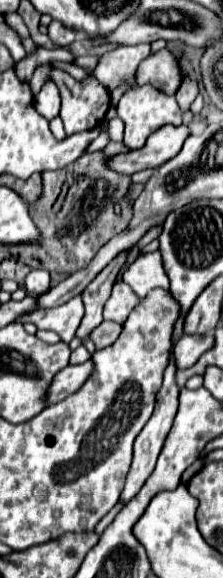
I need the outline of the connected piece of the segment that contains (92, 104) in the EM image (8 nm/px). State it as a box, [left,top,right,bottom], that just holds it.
[30,65,110,135]

